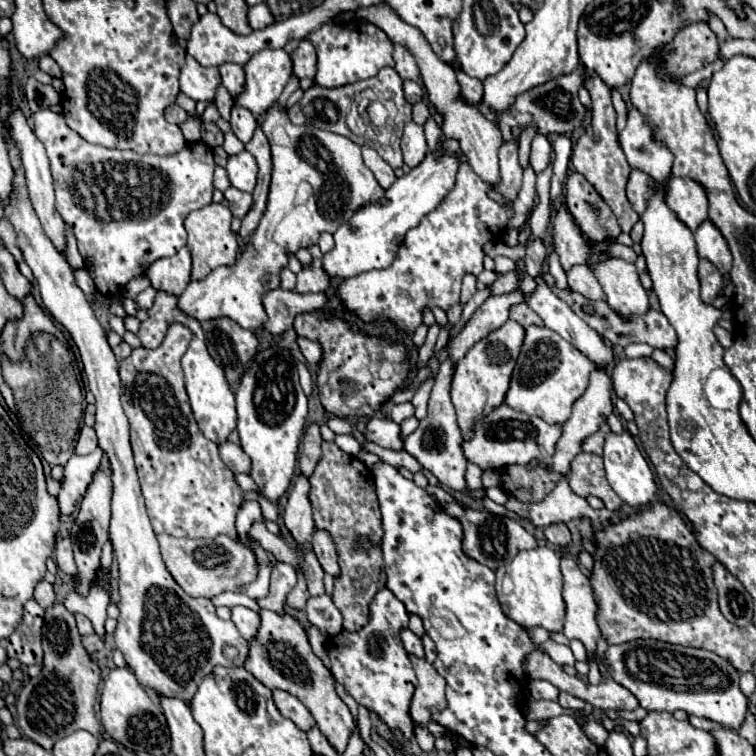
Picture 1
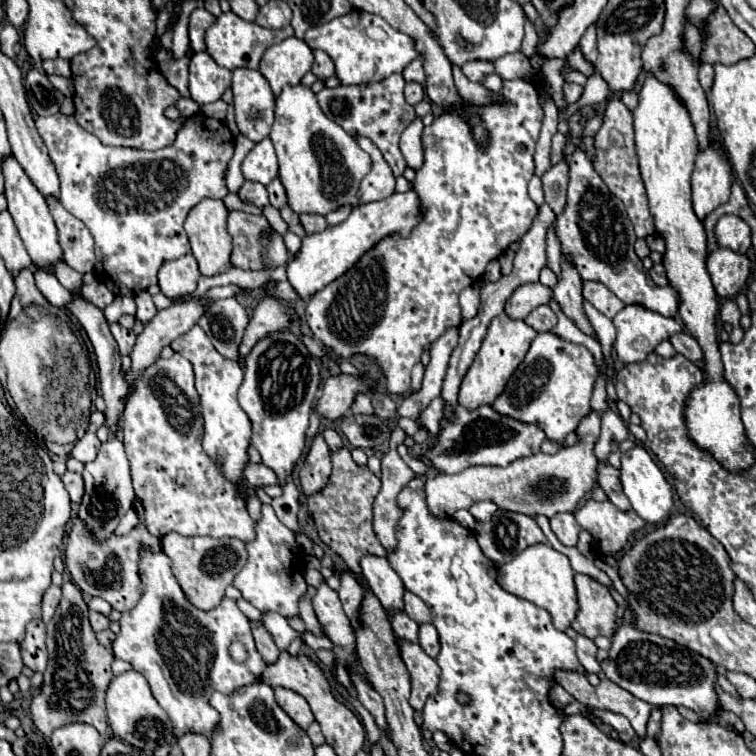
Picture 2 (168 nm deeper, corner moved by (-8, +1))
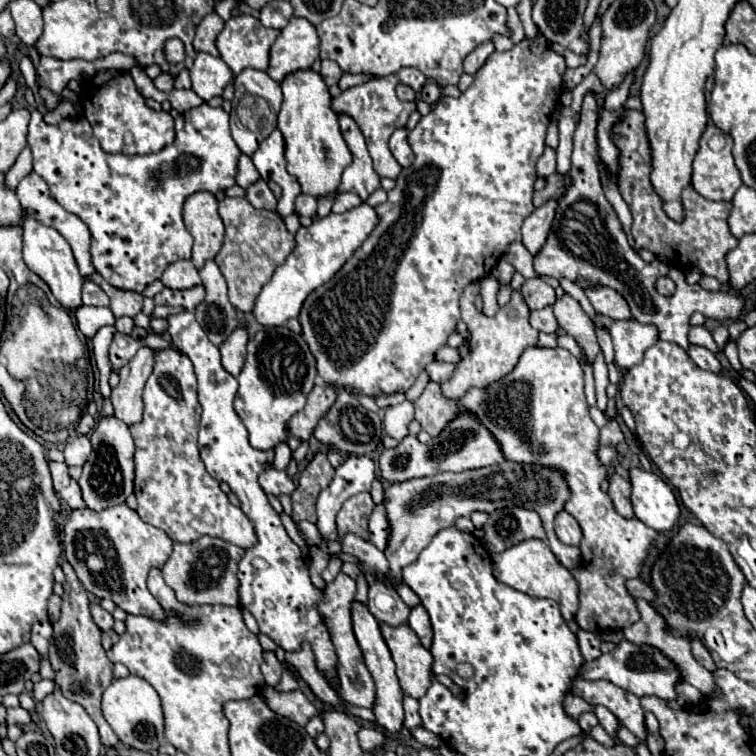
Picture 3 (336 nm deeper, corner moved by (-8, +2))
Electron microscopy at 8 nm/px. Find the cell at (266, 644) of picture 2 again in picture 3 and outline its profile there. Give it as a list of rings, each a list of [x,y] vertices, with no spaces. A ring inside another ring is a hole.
[[[264,652],[262,674],[264,674],[264,680],[268,686],[278,686],[280,678],[282,678],[282,666],[280,666],[278,658],[274,656],[274,652]]]

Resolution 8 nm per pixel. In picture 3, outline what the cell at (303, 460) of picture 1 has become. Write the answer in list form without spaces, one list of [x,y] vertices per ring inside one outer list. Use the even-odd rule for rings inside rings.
[[[318,452],[314,460],[300,474],[298,488],[292,494],[292,520],[316,522],[316,498],[332,482],[334,468],[324,452]]]

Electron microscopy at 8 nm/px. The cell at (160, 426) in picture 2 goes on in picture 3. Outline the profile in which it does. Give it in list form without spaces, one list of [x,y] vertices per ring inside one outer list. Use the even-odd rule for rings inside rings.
[[[158,350],[154,356],[154,370],[144,386],[144,420],[136,426],[130,426],[134,444],[136,444],[136,480],[134,494],[138,498],[136,512],[146,524],[152,524],[164,530],[174,542],[192,542],[202,536],[222,538],[240,548],[252,548],[256,544],[256,532],[248,516],[232,506],[228,496],[220,490],[216,478],[212,478],[204,462],[198,454],[198,420],[200,420],[200,404],[198,404],[198,386],[194,366],[188,356],[176,350]]]

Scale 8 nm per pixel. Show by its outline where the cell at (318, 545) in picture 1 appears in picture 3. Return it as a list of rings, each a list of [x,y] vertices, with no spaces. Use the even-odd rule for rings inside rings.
[[[354,602],[352,604],[352,622],[354,622],[354,634],[356,634],[356,640],[360,644],[360,650],[362,650],[362,656],[364,656],[364,664],[366,668],[370,670],[372,678],[374,678],[374,684],[376,684],[376,700],[372,704],[372,712],[376,716],[376,722],[388,730],[388,732],[400,732],[402,730],[402,722],[404,722],[404,710],[402,710],[402,698],[404,698],[404,692],[398,684],[398,678],[396,678],[396,668],[394,668],[394,662],[392,662],[392,656],[390,656],[390,650],[380,634],[380,626],[378,626],[378,620],[370,614],[370,610],[360,604],[360,602]]]

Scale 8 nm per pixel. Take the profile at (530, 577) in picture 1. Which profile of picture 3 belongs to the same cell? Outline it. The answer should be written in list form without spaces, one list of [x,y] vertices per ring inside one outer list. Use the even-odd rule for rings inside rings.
[[[524,540],[524,544],[514,544],[512,548],[492,556],[492,568],[496,580],[502,580],[502,584],[534,598],[552,598],[558,602],[564,620],[574,618],[578,610],[578,584],[572,578],[572,574],[564,566],[560,566],[546,542]]]

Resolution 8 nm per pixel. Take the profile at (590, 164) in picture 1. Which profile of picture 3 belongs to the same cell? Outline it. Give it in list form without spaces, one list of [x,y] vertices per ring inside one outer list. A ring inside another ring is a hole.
[[[626,110],[622,122],[614,128],[614,140],[620,148],[620,194],[632,212],[632,236],[638,248],[650,250],[654,256],[662,256],[670,260],[670,266],[678,270],[702,270],[704,276],[712,276],[718,282],[728,282],[728,264],[726,254],[736,248],[738,240],[730,234],[728,216],[732,210],[730,202],[712,202],[700,196],[692,184],[684,188],[680,200],[684,208],[684,220],[670,220],[662,208],[662,200],[652,188],[650,172],[652,172],[652,150],[648,148],[648,134],[644,128],[644,114],[636,110]]]

